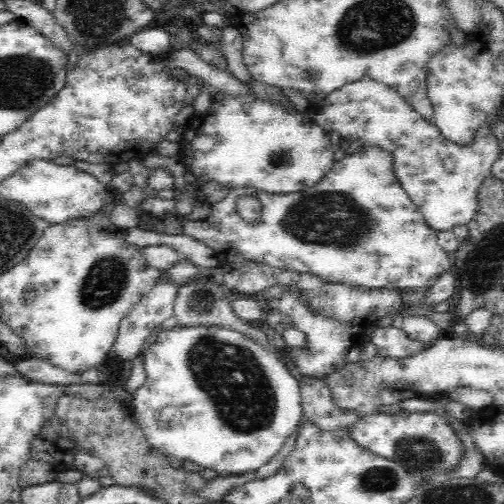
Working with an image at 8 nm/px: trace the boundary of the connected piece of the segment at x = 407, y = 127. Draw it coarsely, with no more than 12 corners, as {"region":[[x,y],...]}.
{"region":[[374,79],[312,110],[328,133],[394,155],[394,173],[436,231],[466,224],[502,153],[487,126],[446,141]]}

